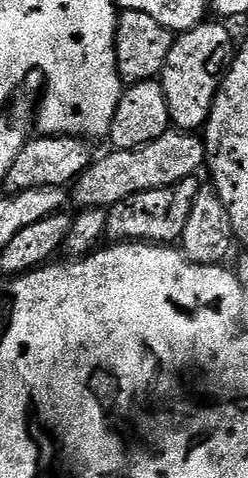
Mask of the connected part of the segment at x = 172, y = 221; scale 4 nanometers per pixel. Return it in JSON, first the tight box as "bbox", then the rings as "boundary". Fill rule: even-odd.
{"bbox":[106,176,201,246],"boundary":[[[198,176],[181,179],[181,183],[169,187],[157,187],[157,191],[141,191],[121,199],[121,203],[107,210],[106,236],[115,243],[150,243],[170,246],[182,238],[185,223],[189,223],[189,211],[193,211],[193,199],[201,188]]]}

